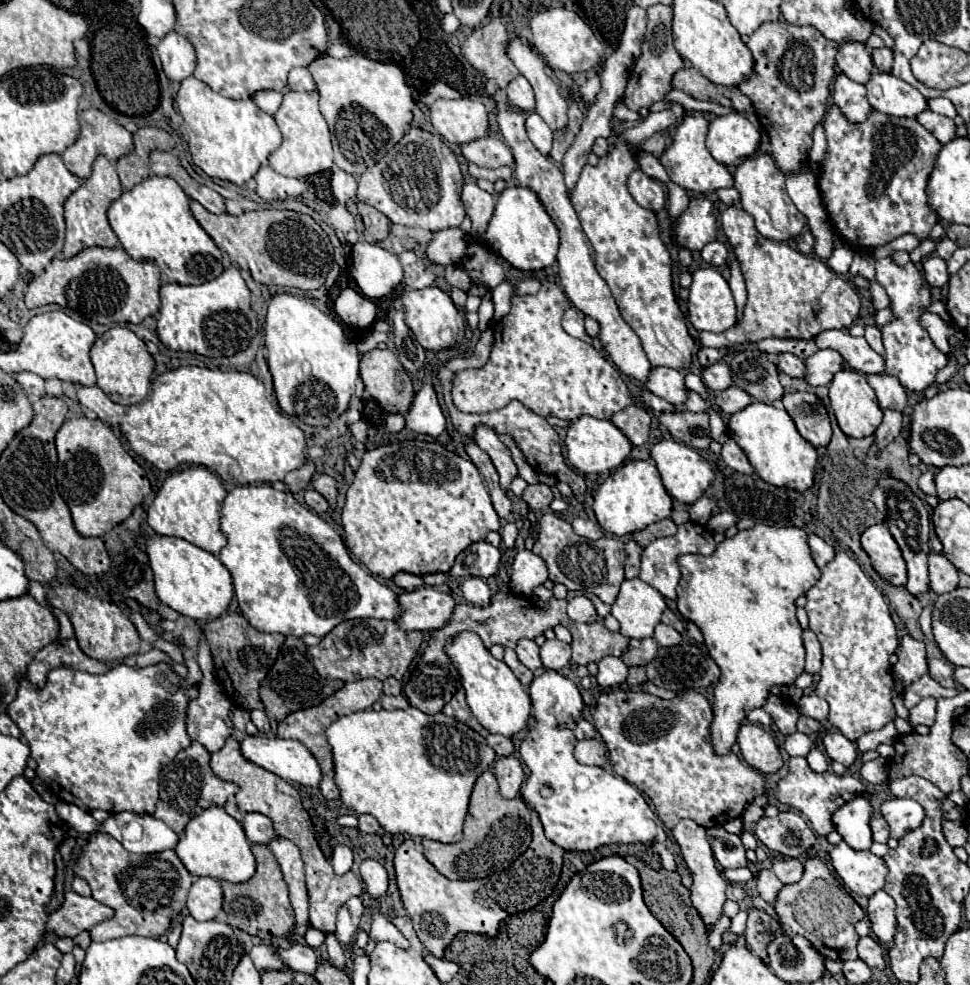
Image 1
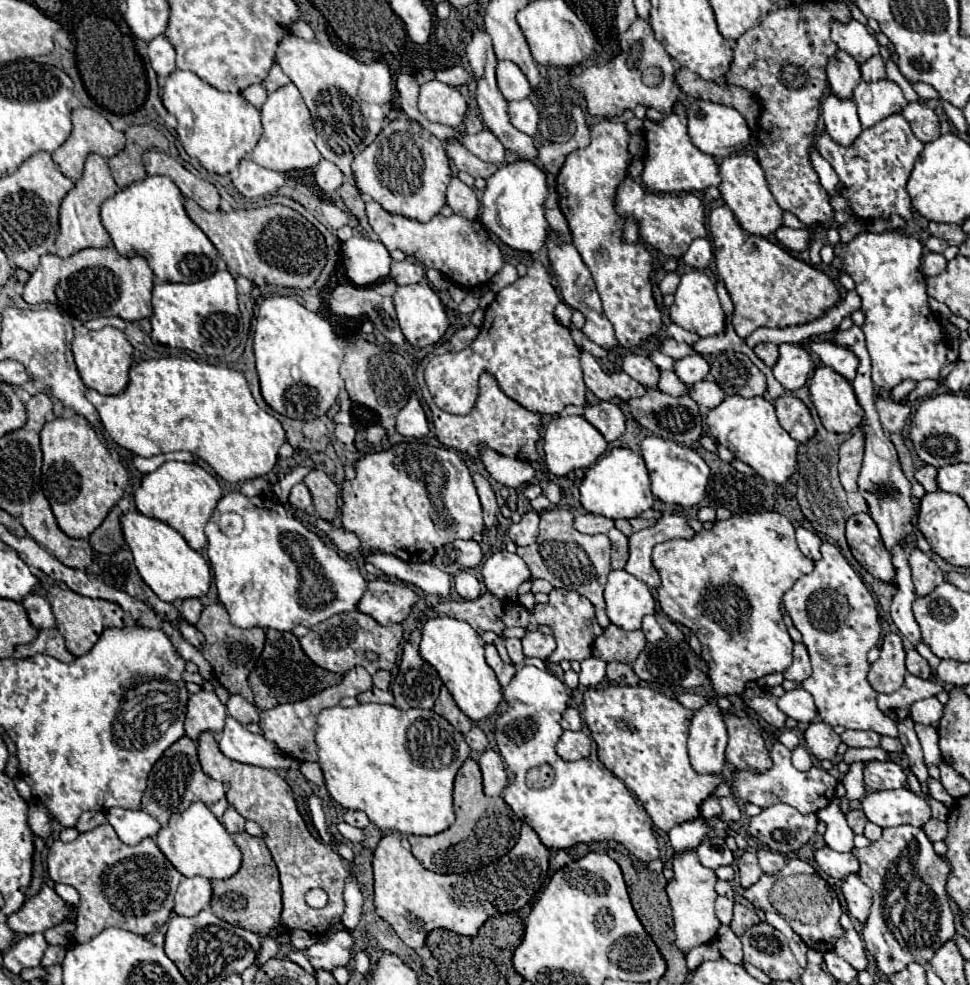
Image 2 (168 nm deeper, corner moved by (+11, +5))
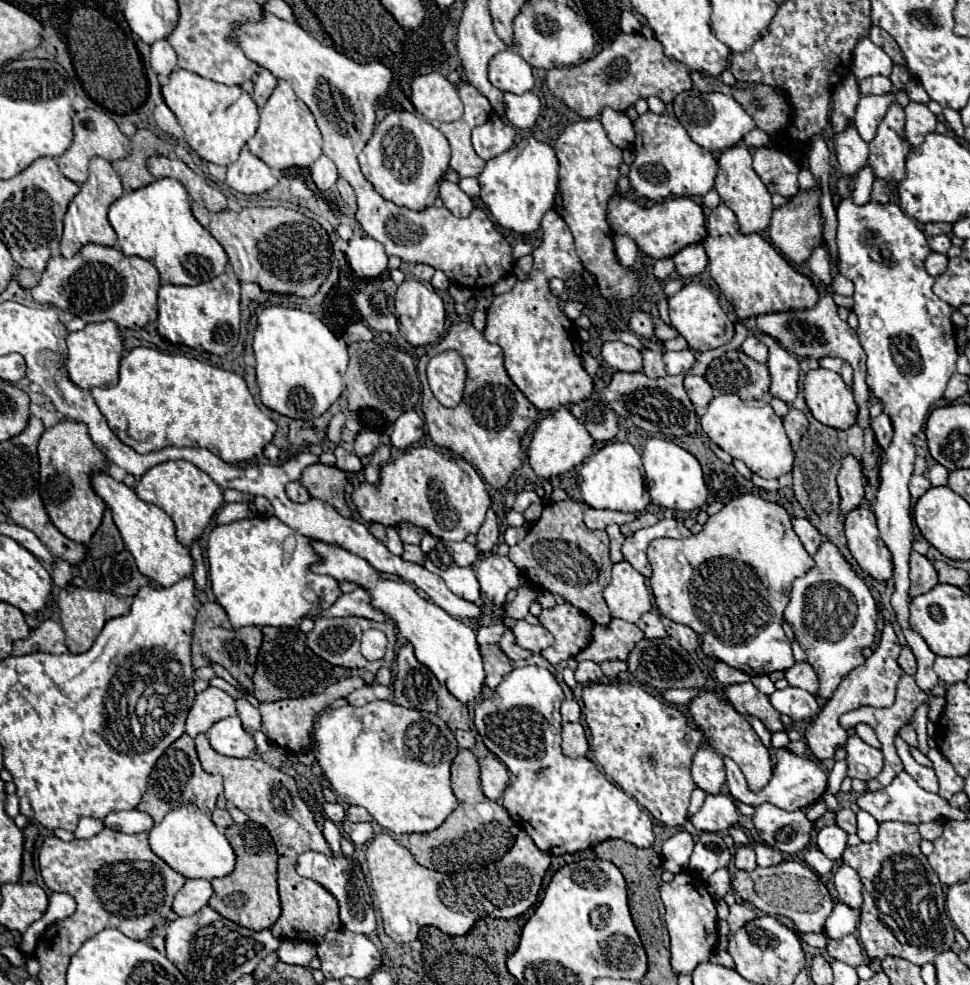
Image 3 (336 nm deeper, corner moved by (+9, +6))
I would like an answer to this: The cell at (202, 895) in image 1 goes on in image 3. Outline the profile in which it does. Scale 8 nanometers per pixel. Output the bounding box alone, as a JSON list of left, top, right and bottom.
[174,879,212,915]

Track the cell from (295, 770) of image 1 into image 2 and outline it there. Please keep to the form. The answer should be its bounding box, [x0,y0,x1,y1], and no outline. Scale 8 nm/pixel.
[216,716,300,770]

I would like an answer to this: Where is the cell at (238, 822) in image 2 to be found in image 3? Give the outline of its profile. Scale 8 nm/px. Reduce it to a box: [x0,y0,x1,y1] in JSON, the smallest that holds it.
[212,809,234,829]

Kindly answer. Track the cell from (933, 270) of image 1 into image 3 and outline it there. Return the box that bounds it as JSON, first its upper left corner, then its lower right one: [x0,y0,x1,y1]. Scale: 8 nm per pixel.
[924,251,948,277]

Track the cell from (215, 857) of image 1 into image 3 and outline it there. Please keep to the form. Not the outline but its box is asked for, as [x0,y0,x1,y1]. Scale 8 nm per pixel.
[148,805,236,879]

